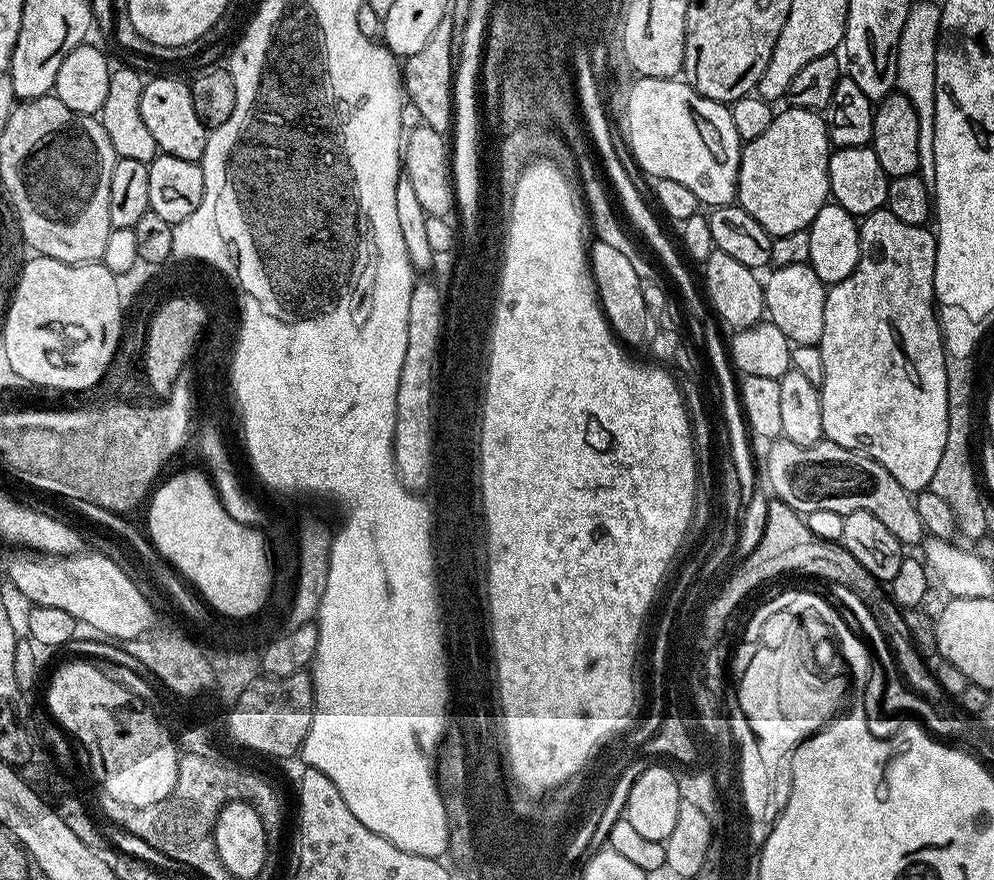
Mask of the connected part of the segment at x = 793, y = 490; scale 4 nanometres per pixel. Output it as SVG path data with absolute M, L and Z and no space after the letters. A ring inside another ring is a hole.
M776 438L771 441L772 444L768 448L768 461L765 462L764 468L768 471L768 484L772 487L771 495L777 500L786 502L786 506L790 506L795 512L801 514L807 514L814 510L834 510L834 514L842 514L844 517L849 516L854 510L866 510L872 512L874 518L878 518L878 522L882 522L886 526L886 530L890 530L890 534L894 534L894 538L898 538L900 543L905 546L911 546L911 544L919 545L921 541L925 539L926 533L922 526L922 518L918 518L918 510L916 509L916 502L913 493L907 492L897 480L894 479L889 472L883 468L878 462L874 462L868 456L863 456L861 452L855 452L854 450L846 450L842 446L838 446L833 440L819 440L814 446L798 446L794 442L785 440L783 438Z

